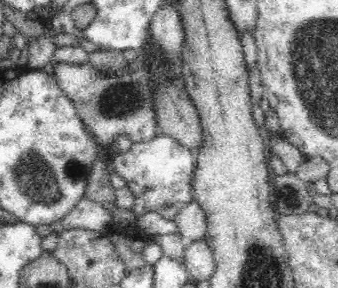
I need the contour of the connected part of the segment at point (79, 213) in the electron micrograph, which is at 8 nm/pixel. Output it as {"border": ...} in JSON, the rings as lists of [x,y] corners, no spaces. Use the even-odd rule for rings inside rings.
{"border":[[[84,196],[65,217],[53,222],[51,227],[53,232],[59,235],[63,230],[68,229],[109,232],[112,229],[110,224],[112,224],[112,215],[106,208]]]}

